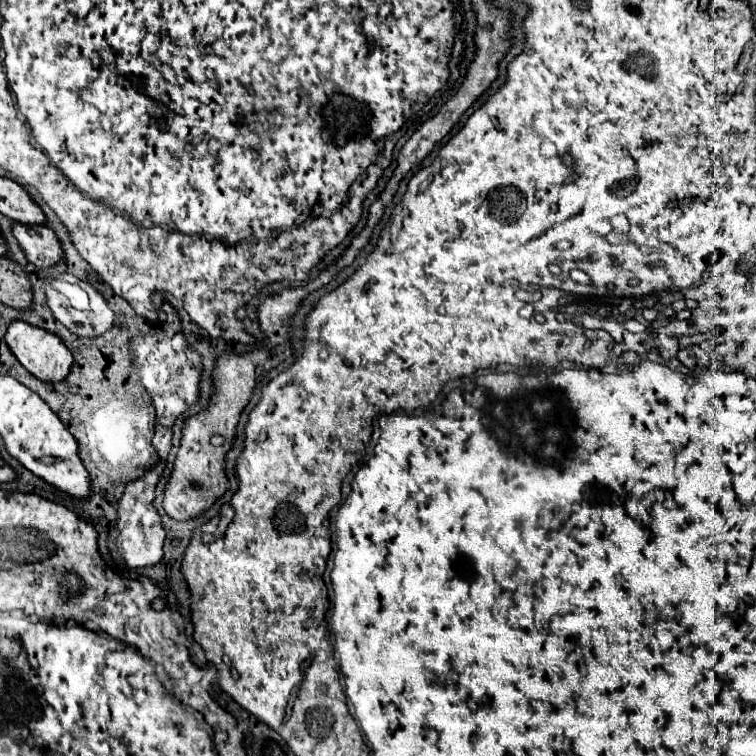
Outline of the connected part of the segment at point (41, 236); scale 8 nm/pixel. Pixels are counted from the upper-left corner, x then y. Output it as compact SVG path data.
M13 223L13 235L19 241L25 257L37 267L49 267L63 259L61 245L47 225Z

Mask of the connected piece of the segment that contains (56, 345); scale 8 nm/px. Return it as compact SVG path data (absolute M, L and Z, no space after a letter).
M17 319L17 321L9 323L5 341L7 341L11 353L17 357L17 361L31 375L35 375L37 379L55 383L55 381L61 381L61 379L67 377L67 373L71 369L71 363L73 363L73 357L71 357L69 349L63 345L63 341L57 335L53 335L53 333L41 329L41 327L33 327L33 325L29 325L29 323L21 321L21 319Z

